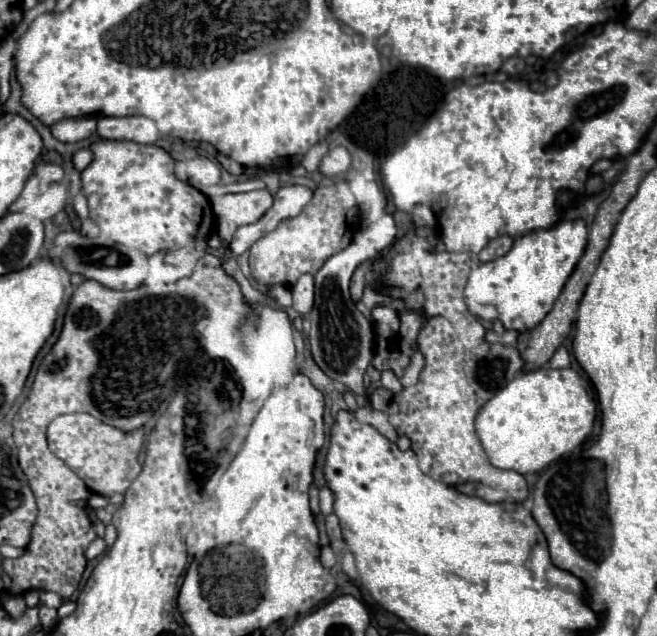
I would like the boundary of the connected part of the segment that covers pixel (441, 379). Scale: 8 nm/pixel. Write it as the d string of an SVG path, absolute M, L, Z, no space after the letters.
M432 316L418 334L418 350L426 362L418 376L418 384L406 388L408 394L396 394L388 418L400 436L412 440L412 450L420 460L420 468L434 480L442 480L450 486L480 482L506 490L514 502L524 502L528 496L524 476L512 470L494 468L474 430L478 408L482 408L502 384L510 382L516 364L524 364L518 348L502 342L482 342L478 348L466 350L452 324L444 316Z

